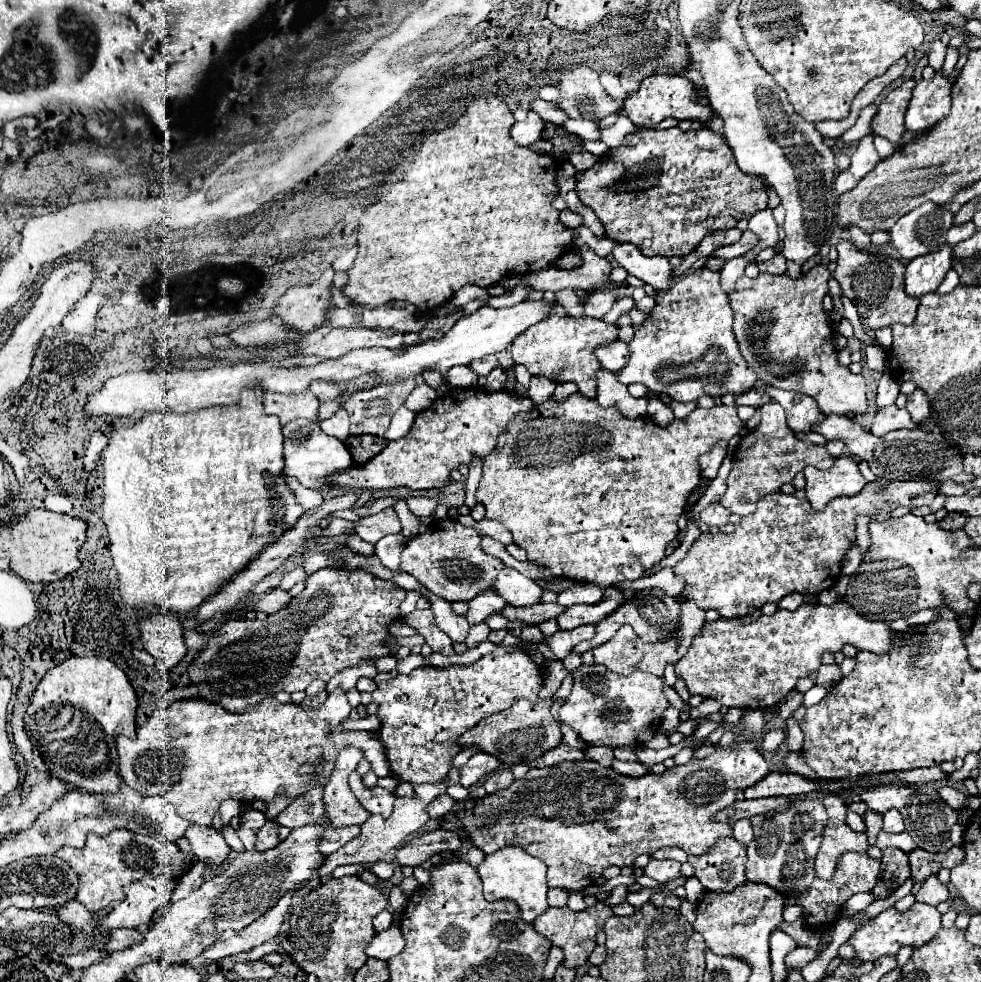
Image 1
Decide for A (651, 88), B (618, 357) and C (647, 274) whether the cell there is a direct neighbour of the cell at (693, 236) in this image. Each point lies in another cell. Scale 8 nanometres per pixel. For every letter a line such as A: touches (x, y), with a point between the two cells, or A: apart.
A: touches (647, 127)
B: apart
C: touches (641, 251)

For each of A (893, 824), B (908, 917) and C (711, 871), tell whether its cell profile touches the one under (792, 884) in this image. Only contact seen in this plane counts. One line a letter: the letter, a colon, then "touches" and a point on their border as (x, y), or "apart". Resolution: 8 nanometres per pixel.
A: apart
B: apart
C: touches (745, 863)

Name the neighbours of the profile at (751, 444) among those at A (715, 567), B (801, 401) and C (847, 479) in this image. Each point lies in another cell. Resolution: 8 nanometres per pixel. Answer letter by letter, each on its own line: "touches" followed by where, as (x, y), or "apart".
A: touches (758, 501)
B: touches (784, 414)
C: touches (818, 466)

